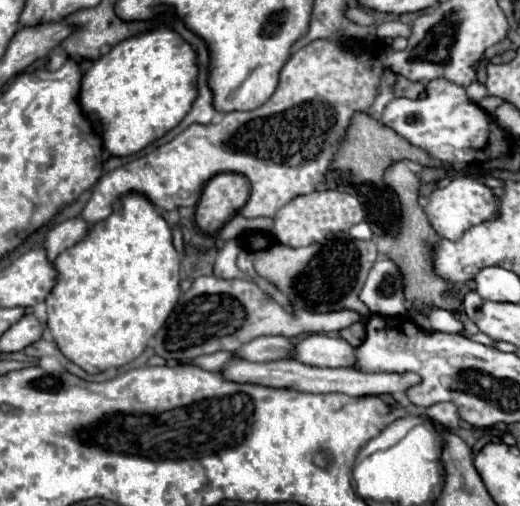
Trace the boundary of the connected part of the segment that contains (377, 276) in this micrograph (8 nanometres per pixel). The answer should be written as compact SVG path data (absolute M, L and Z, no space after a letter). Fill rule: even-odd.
M389 258L377 260L367 276L359 300L369 308L371 314L391 318L405 316L403 274L399 266Z

